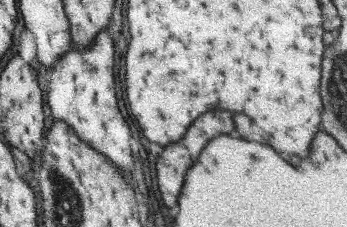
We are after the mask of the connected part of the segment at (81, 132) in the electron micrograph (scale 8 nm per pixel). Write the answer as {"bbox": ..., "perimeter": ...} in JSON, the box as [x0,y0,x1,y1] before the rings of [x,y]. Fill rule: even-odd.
{"bbox":[48,29,133,179],"perimeter":[[[110,29],[98,33],[89,48],[77,48],[71,42],[71,50],[51,68],[48,76],[48,106],[56,121],[64,121],[88,147],[97,150],[124,173],[126,179],[133,176],[133,159],[130,151],[130,126],[122,117],[118,98],[114,91],[114,42]]]}

